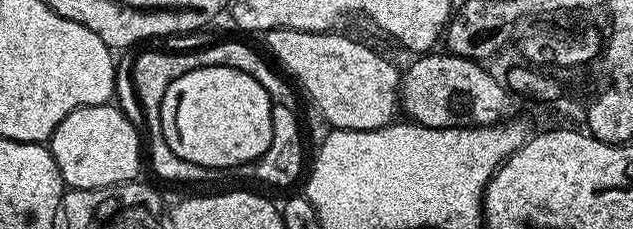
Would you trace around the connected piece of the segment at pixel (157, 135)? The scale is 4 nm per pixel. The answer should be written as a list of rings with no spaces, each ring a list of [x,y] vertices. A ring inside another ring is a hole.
[[[227,40],[224,44],[215,44],[212,48],[207,48],[204,52],[143,52],[135,60],[135,65],[131,68],[131,76],[135,79],[135,92],[139,95],[139,104],[143,107],[143,116],[147,119],[147,132],[151,135],[151,148],[155,151],[155,156],[159,160],[163,160],[163,168],[171,176],[176,176],[179,180],[199,180],[205,176],[205,169],[196,164],[185,162],[181,158],[171,155],[169,146],[165,142],[165,134],[161,130],[161,114],[159,107],[165,98],[165,90],[169,90],[169,86],[177,78],[181,78],[181,74],[189,74],[189,70],[197,70],[204,66],[229,66],[233,70],[241,70],[245,74],[249,74],[253,78],[257,78],[257,82],[261,82],[261,86],[271,96],[272,101],[281,106],[289,106],[295,108],[296,89],[290,83],[286,84],[253,49],[247,44],[242,44],[239,40]]]

